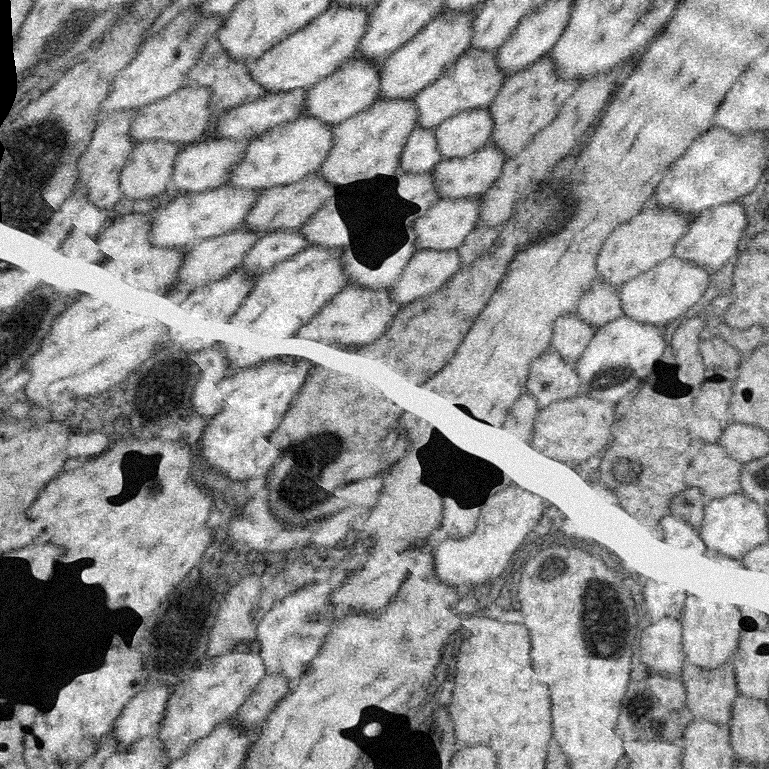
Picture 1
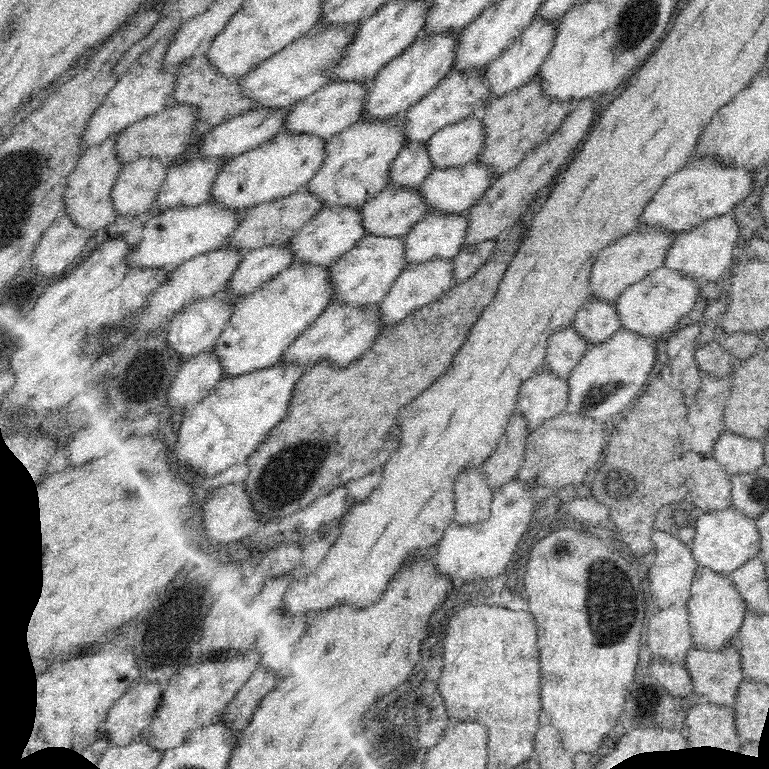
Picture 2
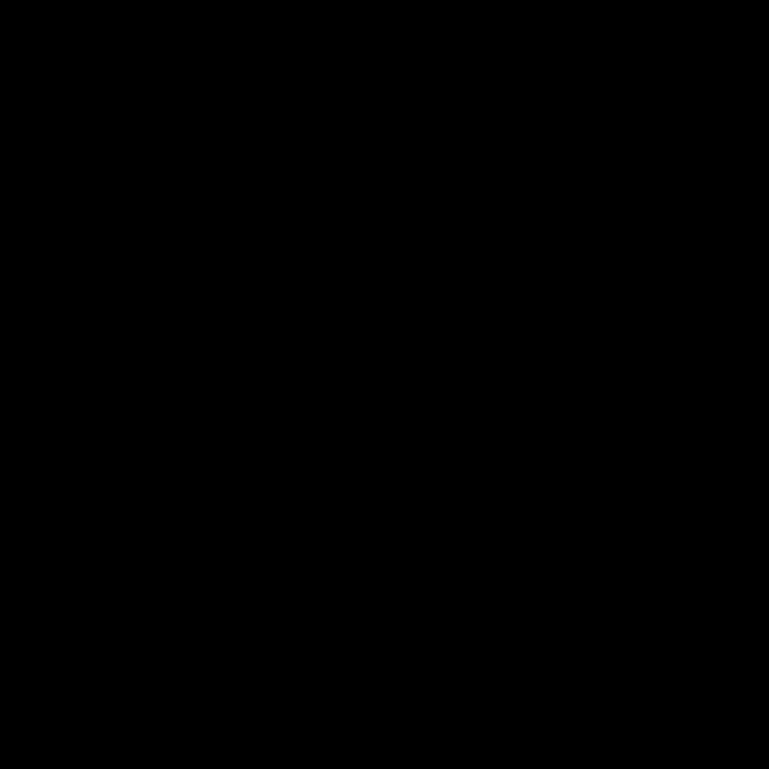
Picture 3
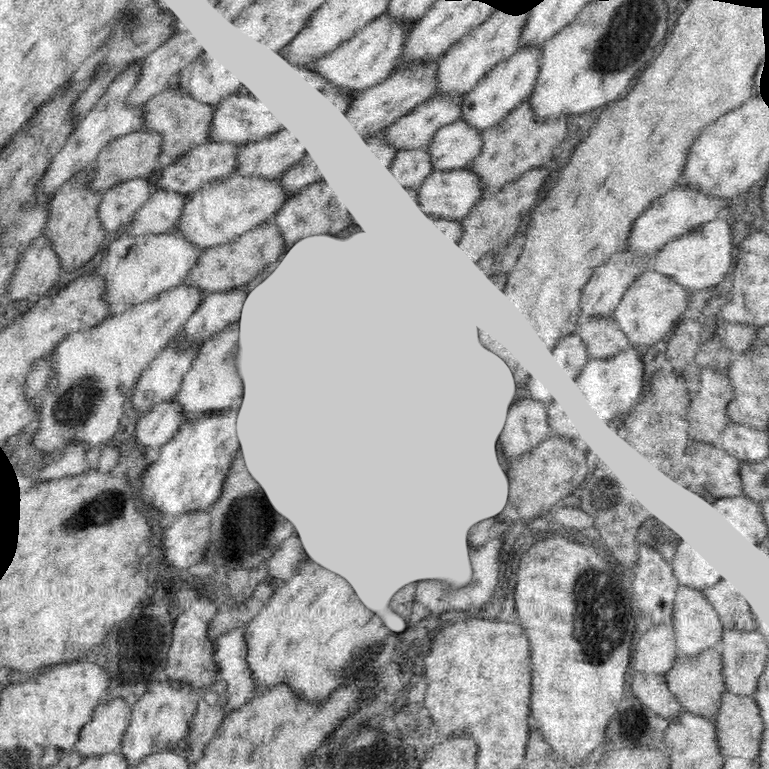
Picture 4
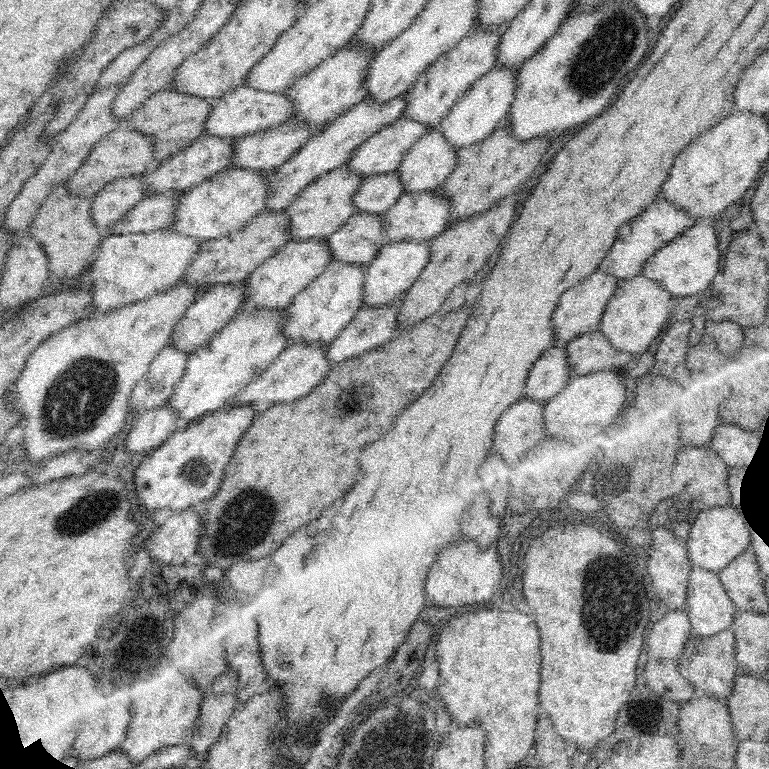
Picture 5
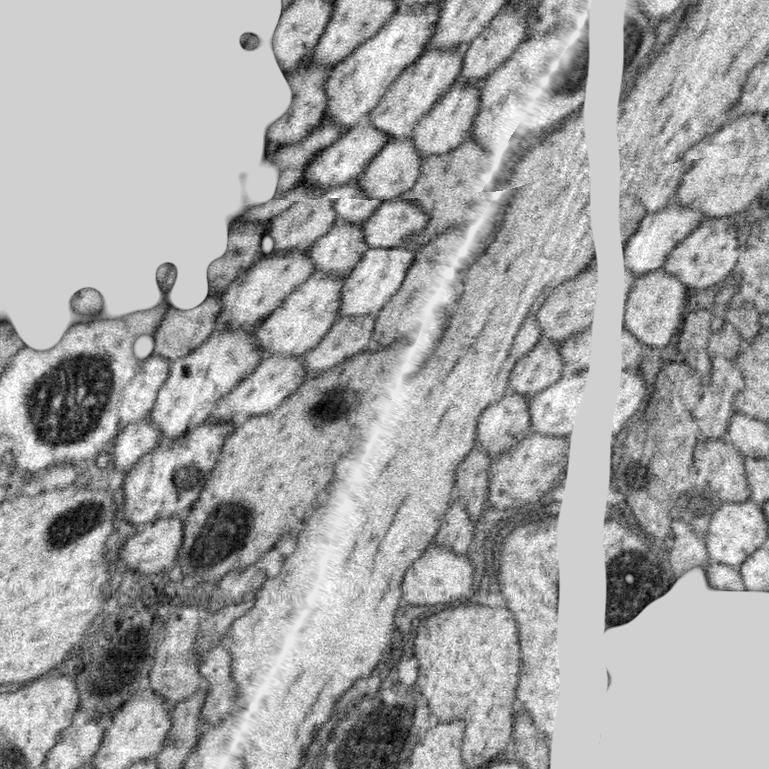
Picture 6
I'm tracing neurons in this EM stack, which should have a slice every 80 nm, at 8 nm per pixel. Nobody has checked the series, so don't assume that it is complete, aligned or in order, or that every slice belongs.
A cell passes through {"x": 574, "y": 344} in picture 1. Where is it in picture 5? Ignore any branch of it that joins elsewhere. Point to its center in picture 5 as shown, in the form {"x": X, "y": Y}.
{"x": 550, "y": 374}

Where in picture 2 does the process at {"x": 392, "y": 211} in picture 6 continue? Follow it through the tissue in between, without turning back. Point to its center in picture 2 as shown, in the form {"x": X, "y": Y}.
{"x": 451, "y": 191}

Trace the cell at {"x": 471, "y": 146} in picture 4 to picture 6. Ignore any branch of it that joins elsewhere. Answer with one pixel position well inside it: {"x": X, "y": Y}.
{"x": 395, "y": 168}

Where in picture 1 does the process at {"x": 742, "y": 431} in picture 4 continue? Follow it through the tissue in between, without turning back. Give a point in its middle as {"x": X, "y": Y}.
{"x": 745, "y": 443}

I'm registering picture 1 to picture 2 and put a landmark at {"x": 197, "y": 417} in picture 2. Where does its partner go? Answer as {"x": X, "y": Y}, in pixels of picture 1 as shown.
{"x": 208, "y": 435}

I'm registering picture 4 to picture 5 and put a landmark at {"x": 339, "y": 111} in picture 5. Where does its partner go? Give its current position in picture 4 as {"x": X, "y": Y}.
{"x": 359, "y": 93}

